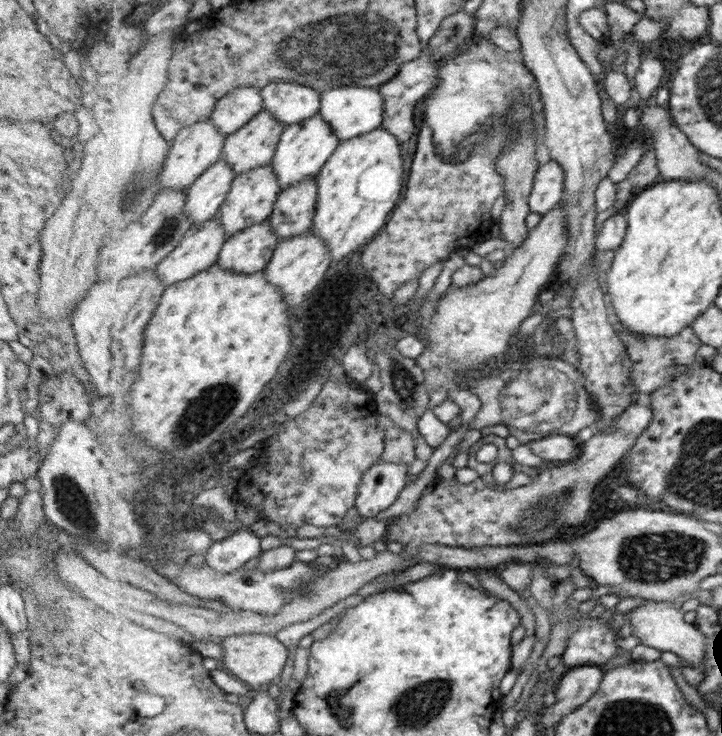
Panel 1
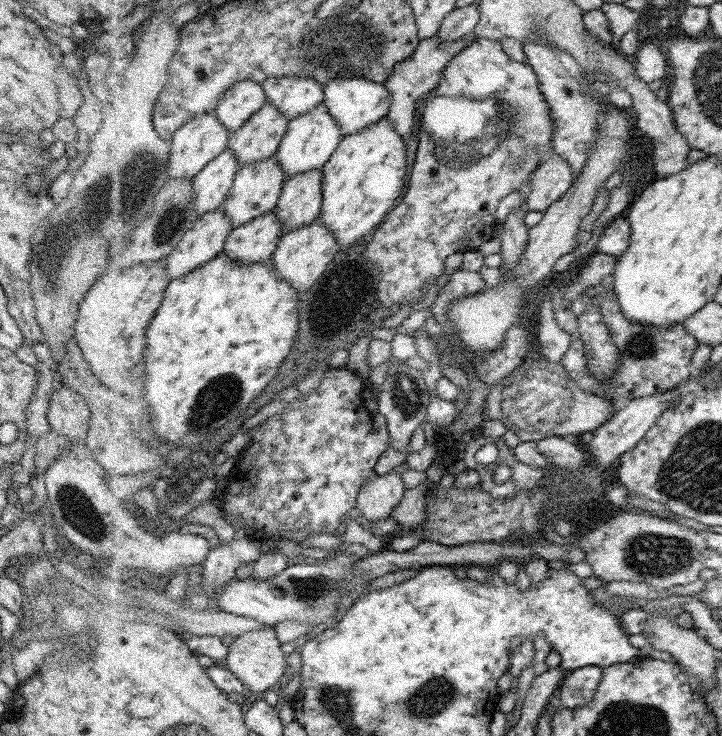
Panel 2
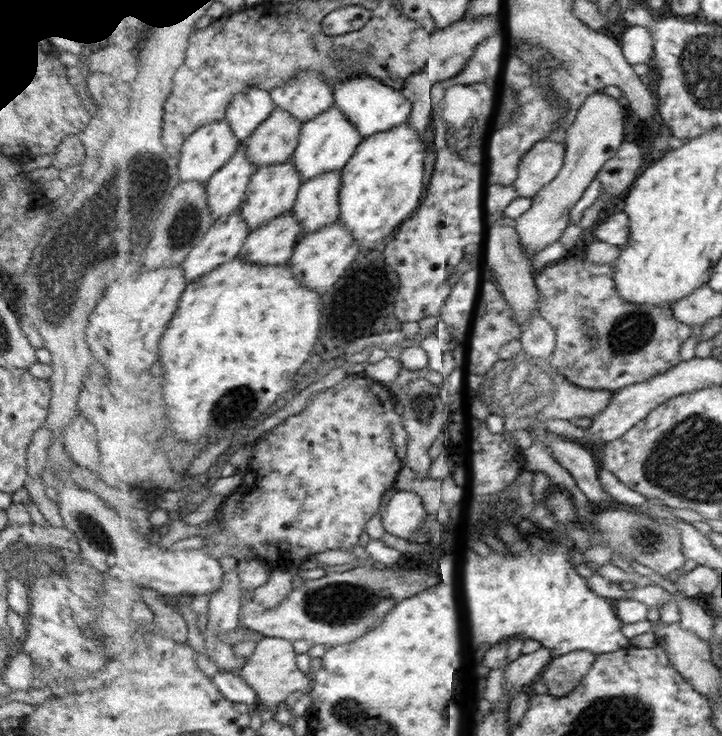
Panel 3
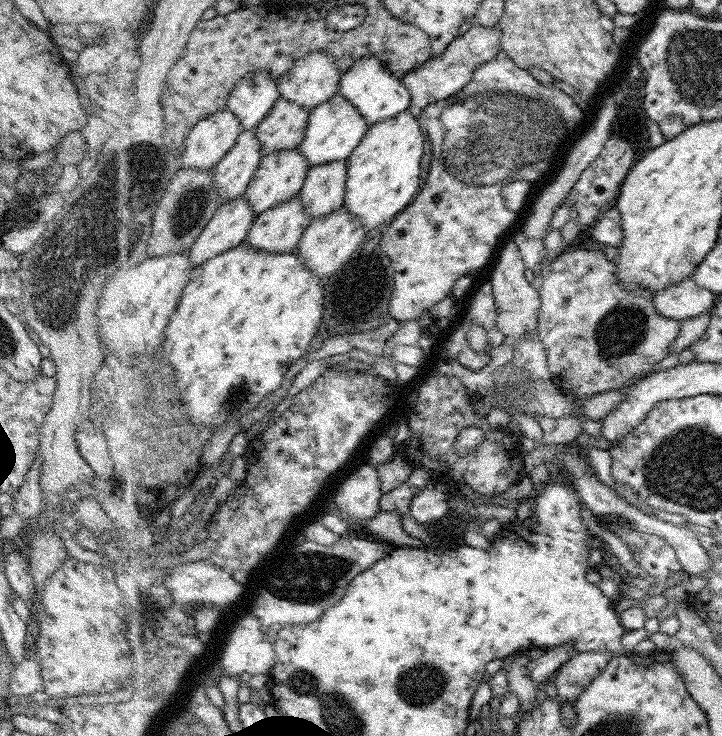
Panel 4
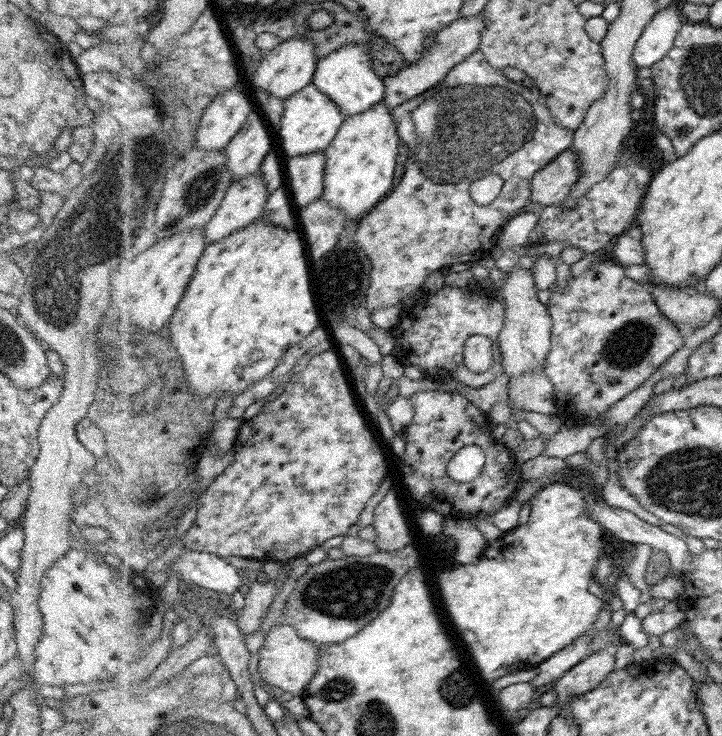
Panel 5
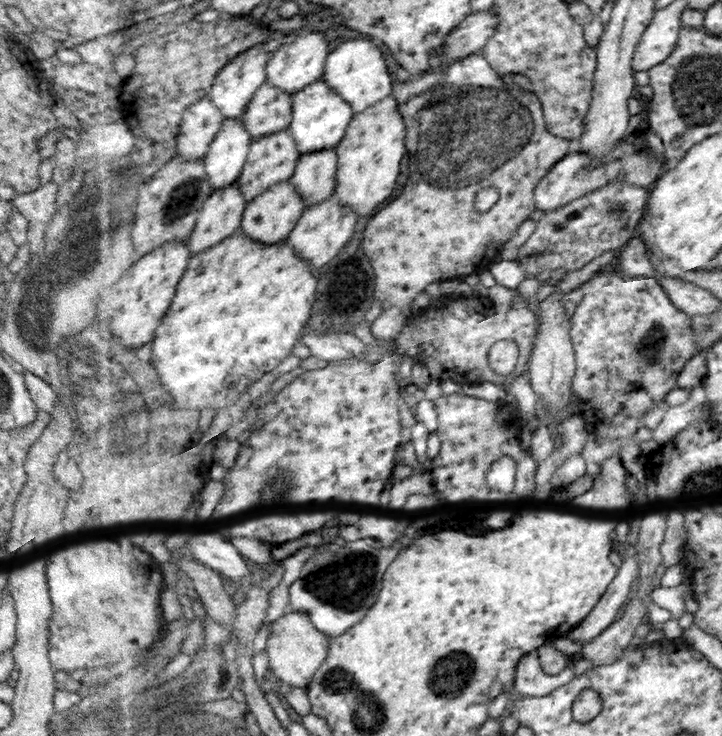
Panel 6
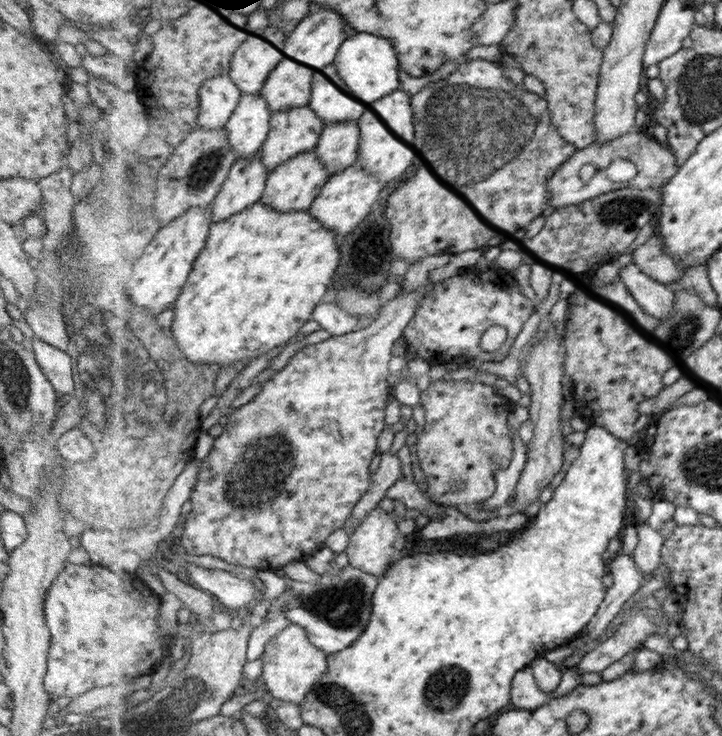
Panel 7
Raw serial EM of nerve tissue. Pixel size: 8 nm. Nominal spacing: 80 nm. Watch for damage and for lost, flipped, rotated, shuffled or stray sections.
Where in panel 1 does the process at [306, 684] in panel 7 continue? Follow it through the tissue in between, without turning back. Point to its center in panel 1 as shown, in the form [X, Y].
[258, 659]

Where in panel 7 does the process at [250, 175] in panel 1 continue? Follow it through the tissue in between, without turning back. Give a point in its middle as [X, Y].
[296, 131]

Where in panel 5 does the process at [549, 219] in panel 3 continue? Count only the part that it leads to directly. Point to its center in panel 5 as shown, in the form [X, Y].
[600, 141]

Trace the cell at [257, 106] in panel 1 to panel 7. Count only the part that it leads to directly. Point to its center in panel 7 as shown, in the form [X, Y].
[256, 60]

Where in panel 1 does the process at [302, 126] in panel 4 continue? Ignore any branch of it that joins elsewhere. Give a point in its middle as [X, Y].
[252, 148]

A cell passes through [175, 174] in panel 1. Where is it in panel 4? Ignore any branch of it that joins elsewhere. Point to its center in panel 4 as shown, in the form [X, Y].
[215, 136]

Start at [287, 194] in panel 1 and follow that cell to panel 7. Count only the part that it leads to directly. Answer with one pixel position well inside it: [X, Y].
[339, 147]

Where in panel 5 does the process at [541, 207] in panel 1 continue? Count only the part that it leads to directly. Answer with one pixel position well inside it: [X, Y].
[555, 182]

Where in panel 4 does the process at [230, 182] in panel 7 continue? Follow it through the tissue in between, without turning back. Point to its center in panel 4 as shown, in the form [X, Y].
[230, 227]

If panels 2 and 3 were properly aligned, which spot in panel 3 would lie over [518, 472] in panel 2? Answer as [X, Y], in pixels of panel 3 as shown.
[502, 460]

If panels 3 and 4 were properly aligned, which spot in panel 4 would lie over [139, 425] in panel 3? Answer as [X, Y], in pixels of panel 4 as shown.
[143, 421]

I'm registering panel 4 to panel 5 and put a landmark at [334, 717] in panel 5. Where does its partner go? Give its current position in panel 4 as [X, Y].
[301, 708]

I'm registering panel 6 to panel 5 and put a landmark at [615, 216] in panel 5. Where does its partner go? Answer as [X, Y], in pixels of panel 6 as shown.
[610, 225]

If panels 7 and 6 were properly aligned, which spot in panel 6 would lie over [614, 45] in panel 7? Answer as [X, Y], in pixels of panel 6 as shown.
[607, 48]

